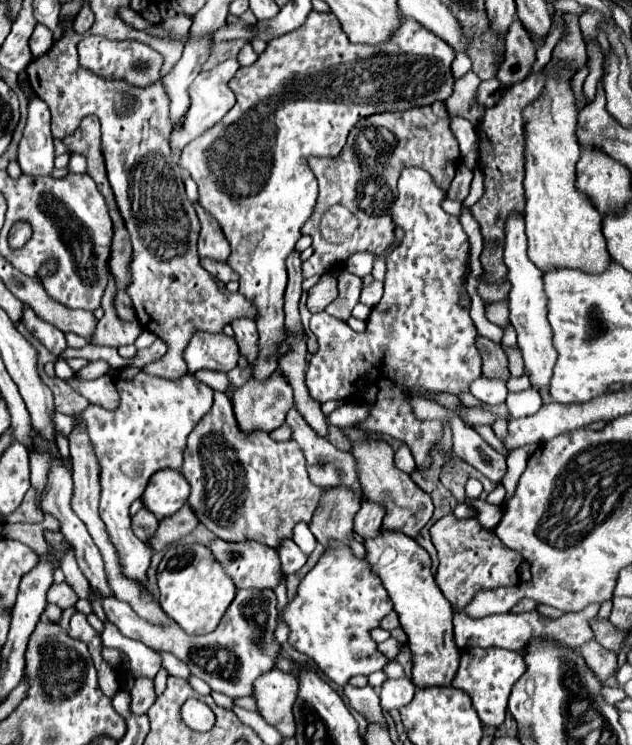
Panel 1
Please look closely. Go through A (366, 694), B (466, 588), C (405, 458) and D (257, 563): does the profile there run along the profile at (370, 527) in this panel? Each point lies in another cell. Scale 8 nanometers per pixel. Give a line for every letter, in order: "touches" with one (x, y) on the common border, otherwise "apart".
A: apart
B: apart
C: apart
D: apart

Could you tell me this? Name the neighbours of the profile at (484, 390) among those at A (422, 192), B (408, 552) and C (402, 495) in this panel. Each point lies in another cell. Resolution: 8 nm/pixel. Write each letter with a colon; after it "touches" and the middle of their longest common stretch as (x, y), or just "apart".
A: touches (472, 380)
B: apart
C: apart

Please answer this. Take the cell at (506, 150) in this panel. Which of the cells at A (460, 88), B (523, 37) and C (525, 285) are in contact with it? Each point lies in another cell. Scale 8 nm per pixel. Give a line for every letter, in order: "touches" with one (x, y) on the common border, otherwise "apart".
A: touches (481, 117)
B: touches (521, 80)
C: touches (504, 240)

